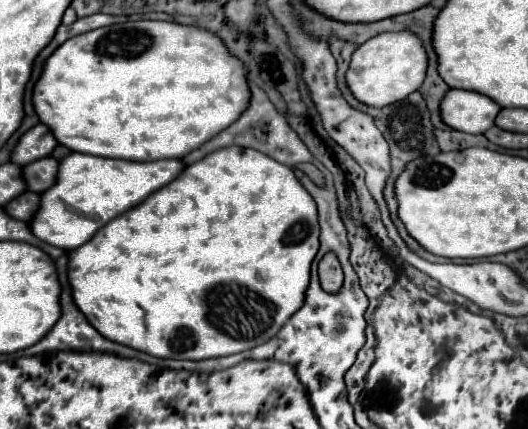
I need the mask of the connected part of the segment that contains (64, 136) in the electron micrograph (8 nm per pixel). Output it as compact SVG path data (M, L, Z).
M138 20L138 22L122 22L122 24L112 24L106 28L98 28L94 32L86 32L82 36L66 40L44 64L44 72L40 80L34 86L34 108L40 120L50 126L54 132L56 140L64 144L66 148L74 152L84 152L84 154L94 154L94 156L104 156L104 158L126 158L126 160L138 160L138 162L150 162L150 160L162 160L162 158L184 158L192 150L200 148L214 136L218 136L222 130L226 130L230 124L234 124L250 106L250 86L248 86L248 68L246 64L234 56L224 40L200 26L188 26L180 22L160 22L160 20Z

